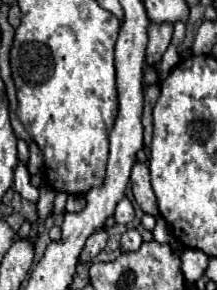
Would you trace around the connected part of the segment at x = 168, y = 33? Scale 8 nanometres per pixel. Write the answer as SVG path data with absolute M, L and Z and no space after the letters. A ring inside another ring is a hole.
M149 24L149 44L147 44L147 64L159 62L173 38L173 24Z

